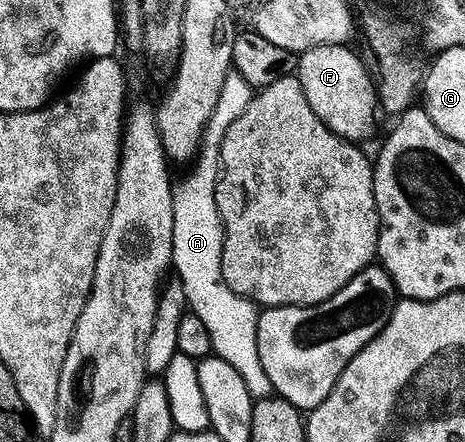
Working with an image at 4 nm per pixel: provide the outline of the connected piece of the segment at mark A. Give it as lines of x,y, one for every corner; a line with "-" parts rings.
237,70
228,71
226,80
222,80
222,96
218,96
218,104
210,116
210,120
204,129
204,135
200,137
200,149
194,155
191,163
192,171
184,179
175,183
172,191
172,203
174,204
174,236
172,237
172,265
171,269
176,270
175,277
182,284
188,301
187,309
206,324
210,332
213,351
226,364
234,364
234,369
242,380
246,380
246,388
252,394
253,399
266,398
273,393
270,384
270,376
262,368
262,360
258,360
258,340
256,339
256,316
258,307
255,302
243,298
238,292
234,292
226,284
222,276
222,248
224,247
224,225
220,219
220,213
216,207
216,180
220,177
220,145
224,139
226,128
251,104
254,97
254,88
242,80

